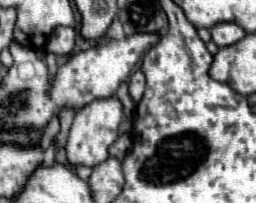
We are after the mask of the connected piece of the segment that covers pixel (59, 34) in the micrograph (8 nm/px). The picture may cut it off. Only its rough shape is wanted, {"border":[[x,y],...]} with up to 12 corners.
{"border":[[57,26],[45,50],[69,54],[75,44],[71,26]]}

